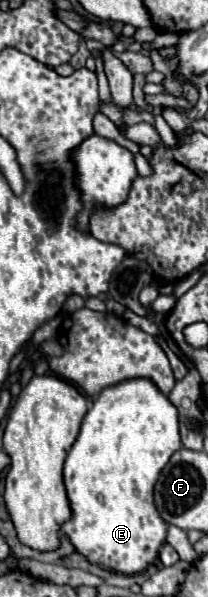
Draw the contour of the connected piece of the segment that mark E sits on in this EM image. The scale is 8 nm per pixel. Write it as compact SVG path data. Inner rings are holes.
M126 379L116 385L106 387L98 399L88 409L78 439L68 451L64 463L64 483L68 491L68 499L72 505L74 517L62 525L62 531L74 543L76 551L88 557L92 563L100 563L106 569L116 573L140 573L150 563L156 561L158 549L166 539L164 521L154 507L154 483L170 461L170 457L182 447L178 433L178 409L172 401L156 387L150 379Z

